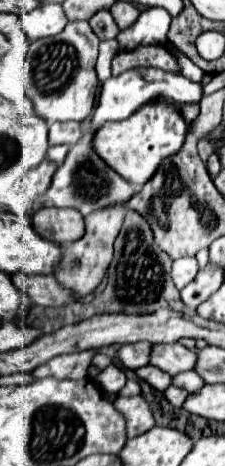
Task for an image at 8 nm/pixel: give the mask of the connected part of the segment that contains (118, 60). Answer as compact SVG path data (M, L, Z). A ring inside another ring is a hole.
M162 45L139 46L132 51L119 51L112 60L112 75L123 74L131 68L161 68L173 74L181 72L177 58Z

